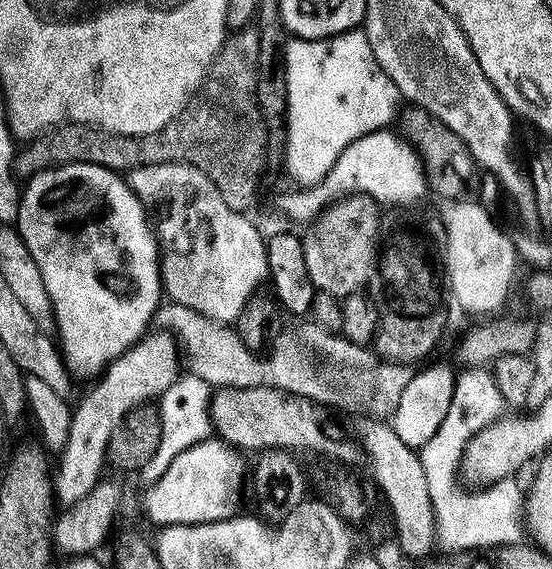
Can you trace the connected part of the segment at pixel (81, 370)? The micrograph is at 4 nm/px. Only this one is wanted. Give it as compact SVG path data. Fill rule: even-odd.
M73 163L72 165L58 165L56 169L42 169L40 173L34 173L21 189L17 228L21 239L25 243L25 247L28 248L29 255L33 257L33 263L37 265L37 271L41 273L41 279L45 279L45 291L49 291L49 299L53 303L53 311L55 312L57 345L61 350L62 361L72 378L98 378L110 362L121 356L148 332L149 327L147 327L147 324L150 321L152 324L153 318L161 305L159 297L161 301L161 298L164 296L163 280L159 277L157 234L152 222L149 220L148 210L143 202L140 201L139 196L133 192L130 184L124 178L122 181L119 177L122 176L113 169L97 167L93 163Z

